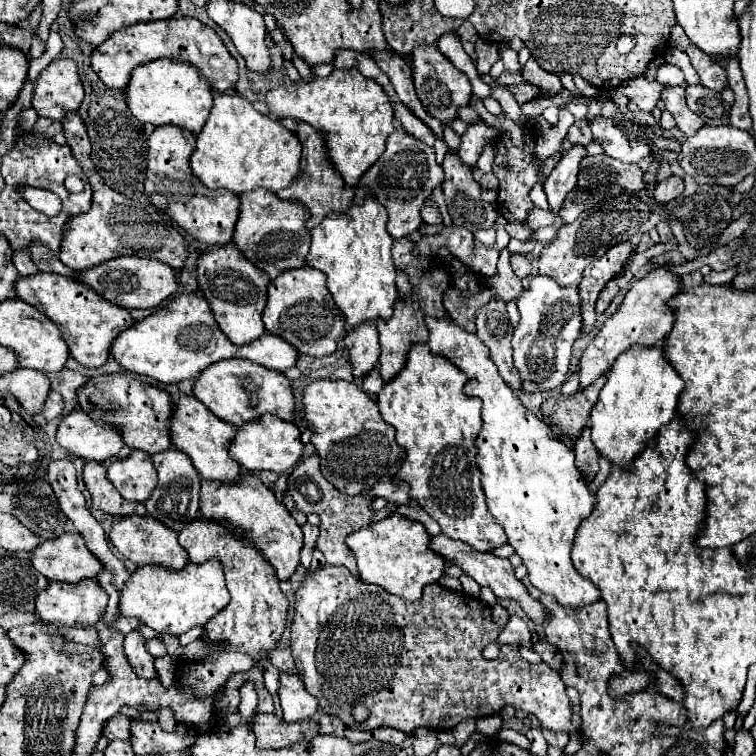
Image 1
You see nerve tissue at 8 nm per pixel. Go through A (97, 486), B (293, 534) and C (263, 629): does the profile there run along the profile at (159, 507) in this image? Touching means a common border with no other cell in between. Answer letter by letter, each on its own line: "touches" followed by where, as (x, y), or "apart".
A: touches (145, 508)
B: touches (199, 496)
C: touches (188, 522)

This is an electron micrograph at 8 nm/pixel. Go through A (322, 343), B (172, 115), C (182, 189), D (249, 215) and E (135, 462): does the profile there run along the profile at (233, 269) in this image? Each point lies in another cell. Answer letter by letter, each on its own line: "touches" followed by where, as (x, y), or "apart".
A: touches (264, 307)
B: apart
C: touches (220, 245)
D: touches (251, 261)
E: apart

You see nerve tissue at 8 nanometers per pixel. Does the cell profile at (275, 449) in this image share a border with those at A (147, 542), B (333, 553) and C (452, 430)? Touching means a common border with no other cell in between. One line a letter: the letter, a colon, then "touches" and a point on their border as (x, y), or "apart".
A: apart
B: touches (295, 465)
C: apart

